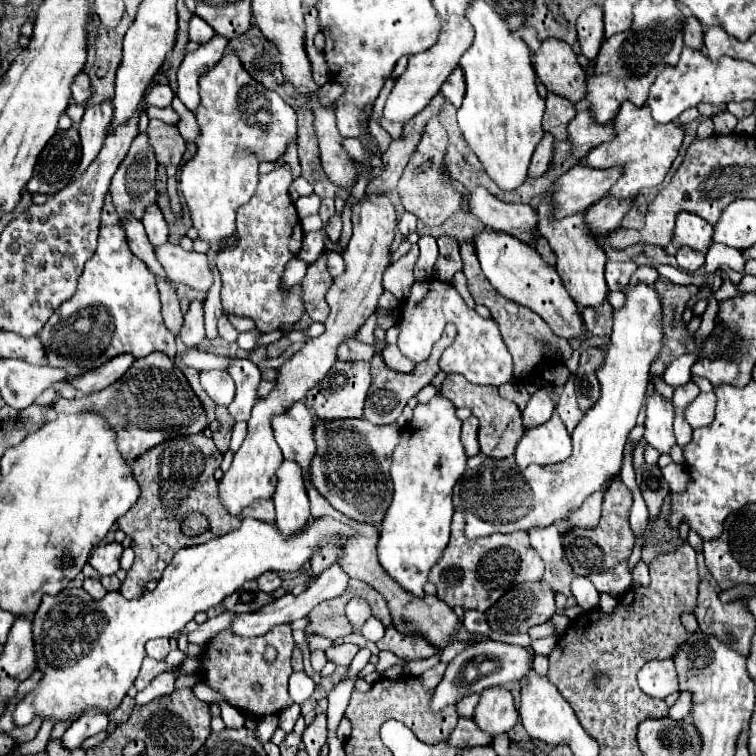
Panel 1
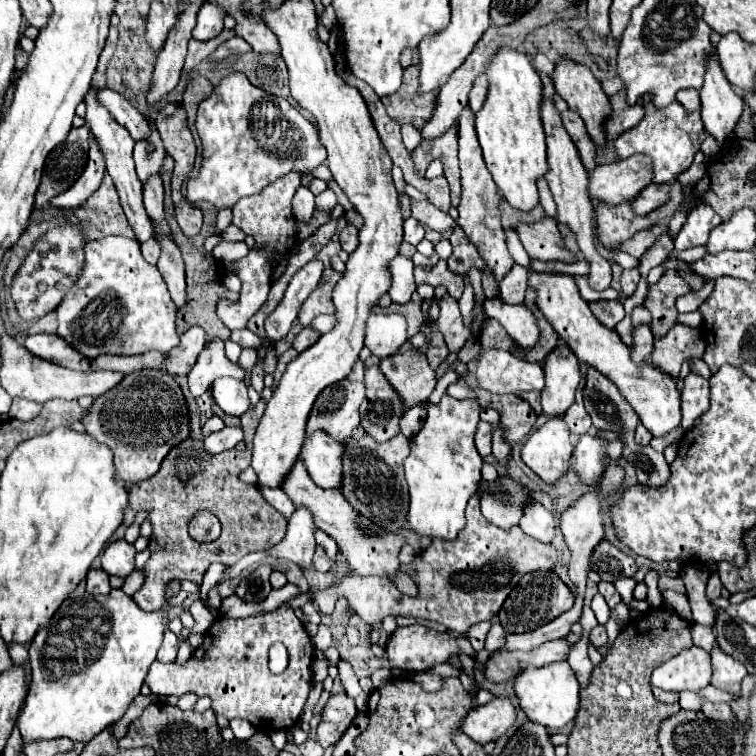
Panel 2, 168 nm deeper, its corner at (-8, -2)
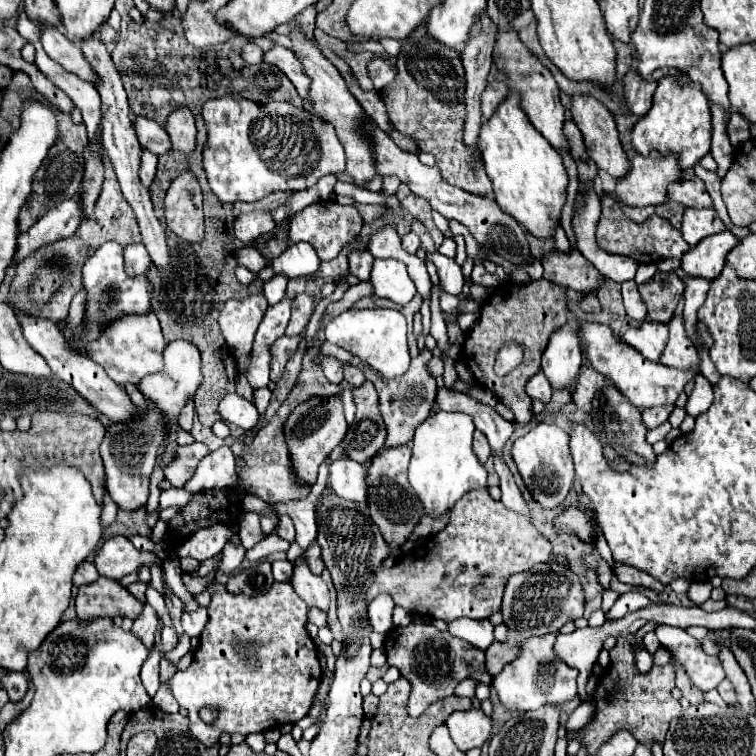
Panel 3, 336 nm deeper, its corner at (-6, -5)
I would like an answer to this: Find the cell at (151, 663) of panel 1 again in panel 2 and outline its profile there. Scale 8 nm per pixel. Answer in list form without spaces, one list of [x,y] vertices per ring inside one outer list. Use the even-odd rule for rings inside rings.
[[[282,603],[278,609],[258,617],[218,617],[204,633],[202,645],[194,649],[192,657],[184,665],[164,665],[154,661],[146,683],[152,693],[160,697],[182,697],[186,693],[194,693],[198,697],[208,695],[216,715],[224,715],[226,719],[240,717],[250,721],[258,731],[272,733],[290,729],[300,721],[312,687],[314,651],[316,649],[304,623],[294,615],[294,609],[288,607],[288,603]],[[278,641],[288,649],[288,667],[282,675],[272,675],[268,669],[268,649]]]

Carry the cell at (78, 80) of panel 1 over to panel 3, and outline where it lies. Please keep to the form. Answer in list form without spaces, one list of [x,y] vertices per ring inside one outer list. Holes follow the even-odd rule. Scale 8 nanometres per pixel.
[[[136,116],[134,130],[136,130],[136,138],[138,138],[140,146],[150,150],[152,154],[164,154],[170,150],[168,134],[154,120],[148,120],[144,116]]]

